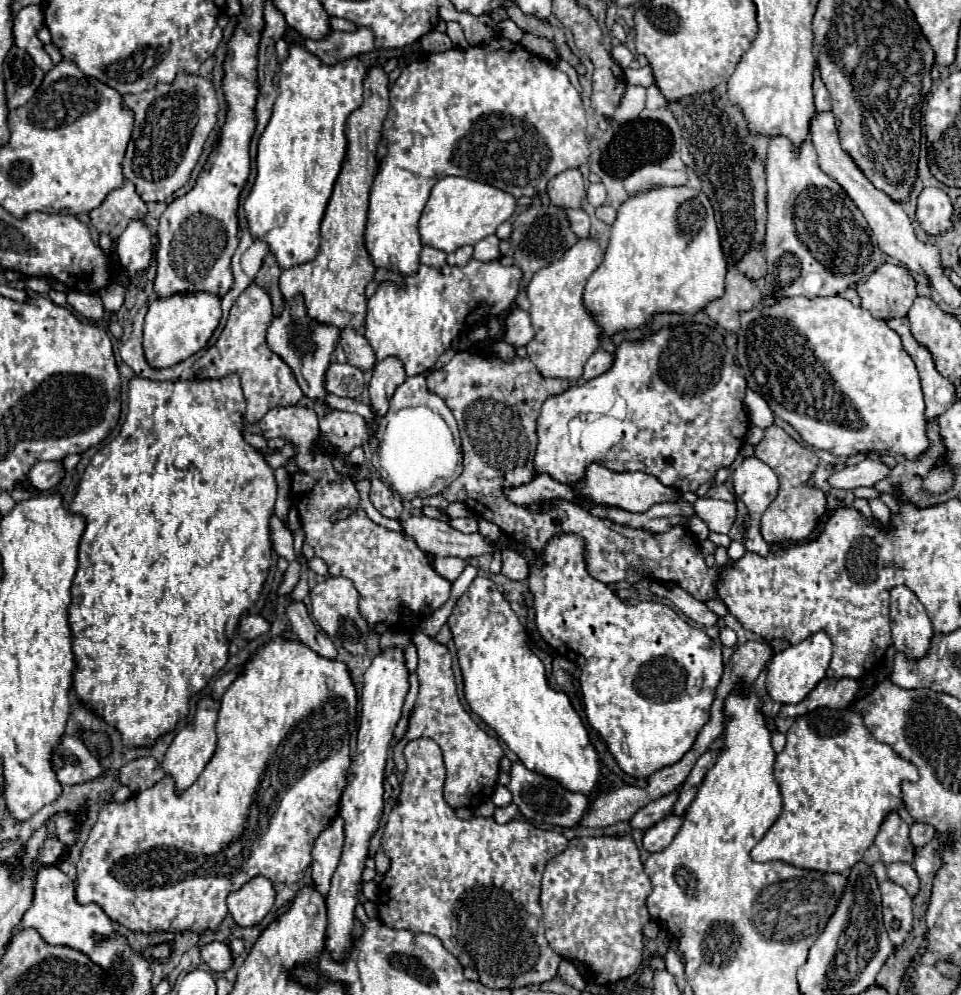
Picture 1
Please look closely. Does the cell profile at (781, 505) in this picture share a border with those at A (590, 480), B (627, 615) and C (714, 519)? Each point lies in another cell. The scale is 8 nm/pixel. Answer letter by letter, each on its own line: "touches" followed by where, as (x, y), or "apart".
A: apart
B: apart
C: apart

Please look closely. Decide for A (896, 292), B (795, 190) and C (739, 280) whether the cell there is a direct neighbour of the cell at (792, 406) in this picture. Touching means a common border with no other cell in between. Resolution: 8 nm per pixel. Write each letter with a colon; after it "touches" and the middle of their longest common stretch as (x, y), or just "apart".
A: touches (872, 314)
B: touches (807, 297)
C: touches (740, 316)

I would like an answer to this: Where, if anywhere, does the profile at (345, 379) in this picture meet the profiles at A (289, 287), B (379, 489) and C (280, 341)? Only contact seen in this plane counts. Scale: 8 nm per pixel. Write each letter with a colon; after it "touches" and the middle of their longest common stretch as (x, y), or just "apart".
A: apart
B: apart
C: touches (324, 378)

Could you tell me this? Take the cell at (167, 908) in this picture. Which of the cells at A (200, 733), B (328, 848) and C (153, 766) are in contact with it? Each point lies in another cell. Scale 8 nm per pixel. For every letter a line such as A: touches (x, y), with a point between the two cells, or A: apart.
A: touches (206, 762)
B: touches (317, 837)
C: touches (149, 787)

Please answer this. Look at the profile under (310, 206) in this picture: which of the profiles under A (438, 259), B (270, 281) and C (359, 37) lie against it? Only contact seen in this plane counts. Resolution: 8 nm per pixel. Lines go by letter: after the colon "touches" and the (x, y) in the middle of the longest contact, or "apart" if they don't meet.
A: apart
B: touches (275, 259)
C: touches (323, 61)

